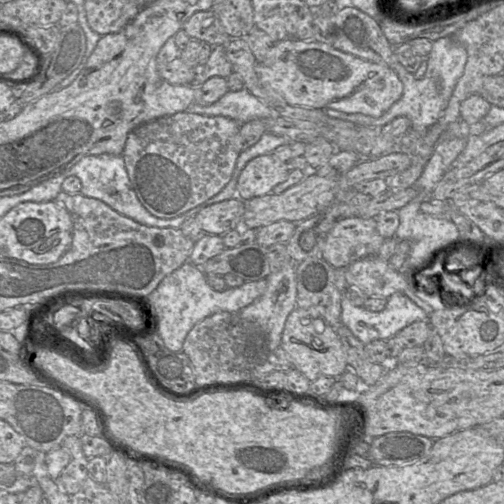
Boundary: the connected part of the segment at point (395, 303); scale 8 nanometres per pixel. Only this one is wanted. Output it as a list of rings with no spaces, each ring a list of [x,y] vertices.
[[[346,290],[341,300],[340,321],[363,344],[377,339],[386,341],[409,324],[427,320],[427,317],[422,308],[401,292],[391,295],[380,312],[352,304]]]

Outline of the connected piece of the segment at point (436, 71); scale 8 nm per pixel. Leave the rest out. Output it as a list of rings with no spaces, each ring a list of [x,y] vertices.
[[[443,37],[433,42],[432,50],[427,57],[427,70],[421,79],[416,79],[413,74],[398,62],[396,55],[392,57],[391,69],[395,71],[403,83],[403,93],[384,114],[379,117],[367,116],[360,113],[347,114],[334,109],[321,109],[333,118],[352,122],[356,126],[381,127],[393,119],[405,116],[411,121],[413,132],[424,132],[435,125],[445,110],[454,88],[462,76],[467,62],[465,47],[453,37]]]

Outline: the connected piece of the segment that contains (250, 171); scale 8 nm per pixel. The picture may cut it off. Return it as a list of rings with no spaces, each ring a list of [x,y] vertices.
[[[272,154],[260,155],[249,161],[241,171],[237,181],[237,197],[247,201],[271,194],[278,184],[287,180],[288,175],[289,171]]]

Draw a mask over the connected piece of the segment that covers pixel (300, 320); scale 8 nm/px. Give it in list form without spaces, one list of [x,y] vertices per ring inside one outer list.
[[[296,307],[287,317],[280,347],[291,359],[292,367],[303,373],[310,381],[321,376],[339,377],[348,369],[346,354],[336,330],[319,316],[312,316],[307,310]]]

